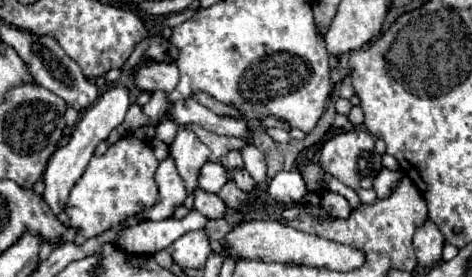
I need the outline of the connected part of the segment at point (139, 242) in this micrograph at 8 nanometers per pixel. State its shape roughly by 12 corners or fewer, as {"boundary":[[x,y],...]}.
{"boundary":[[196,210],[182,220],[142,220],[120,230],[116,246],[128,254],[154,254],[182,234],[204,228]]}

